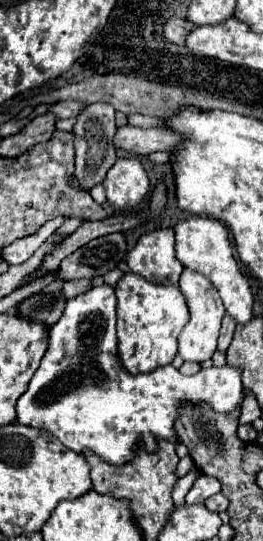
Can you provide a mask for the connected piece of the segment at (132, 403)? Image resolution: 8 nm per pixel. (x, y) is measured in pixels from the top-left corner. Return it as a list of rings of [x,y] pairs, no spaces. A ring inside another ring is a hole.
[[[107,283],[95,285],[83,295],[77,295],[67,301],[63,317],[51,327],[49,349],[35,371],[29,389],[17,401],[17,423],[31,425],[55,435],[65,447],[75,453],[91,451],[101,461],[109,465],[127,465],[133,461],[141,447],[147,453],[155,453],[159,449],[157,441],[173,441],[179,443],[179,435],[175,433],[175,421],[185,405],[199,405],[207,403],[217,413],[233,413],[241,409],[245,399],[243,385],[241,385],[241,371],[237,367],[211,367],[203,369],[203,373],[185,377],[173,365],[159,367],[145,375],[131,375],[123,369],[117,357],[117,337],[115,337],[115,289]]]

